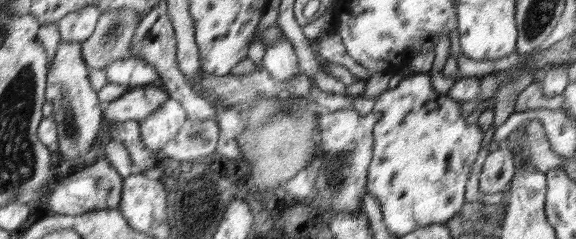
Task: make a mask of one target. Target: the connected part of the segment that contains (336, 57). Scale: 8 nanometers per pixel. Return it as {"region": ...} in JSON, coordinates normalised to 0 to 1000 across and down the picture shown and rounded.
{"region":[[[566,138],[561,151],[554,151],[550,188],[554,188],[554,201],[550,201],[550,238],[554,238],[557,255],[568,255],[601,280],[608,310],[625,331],[620,343],[630,343],[630,335],[634,335],[635,368],[639,331],[646,310],[627,276],[627,268],[620,268],[620,259],[615,259],[615,251],[606,238],[589,146]]]}

